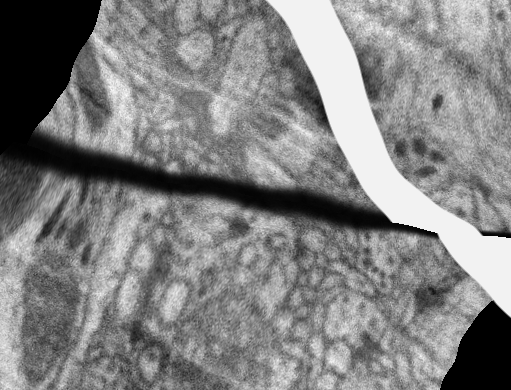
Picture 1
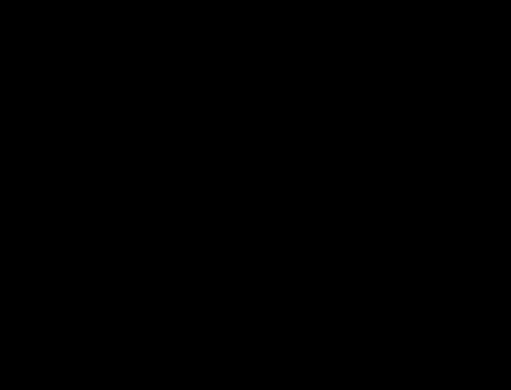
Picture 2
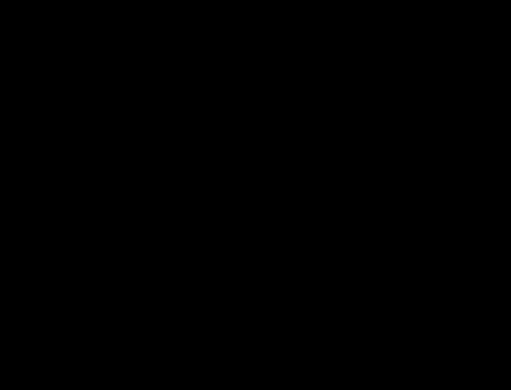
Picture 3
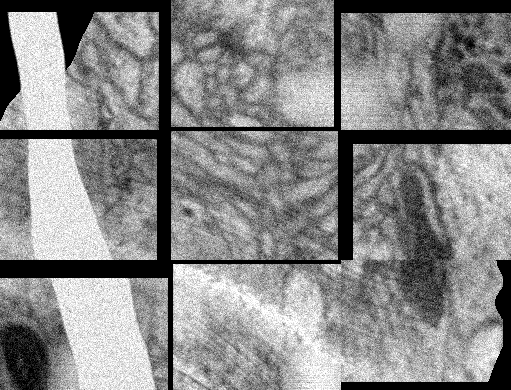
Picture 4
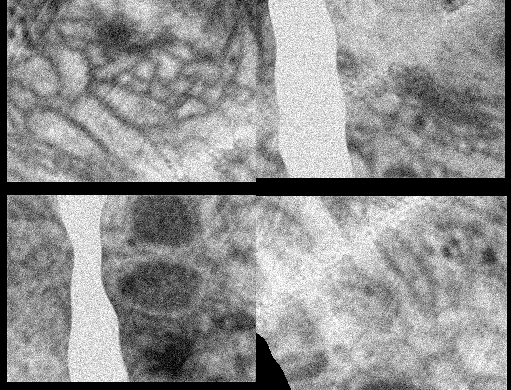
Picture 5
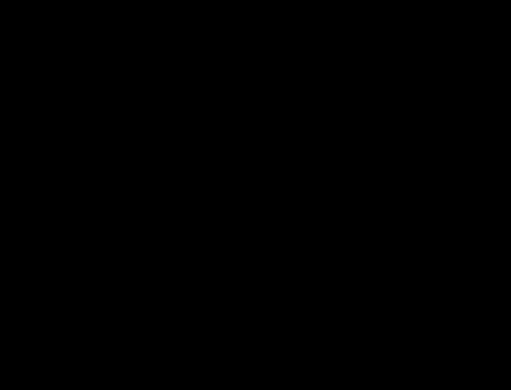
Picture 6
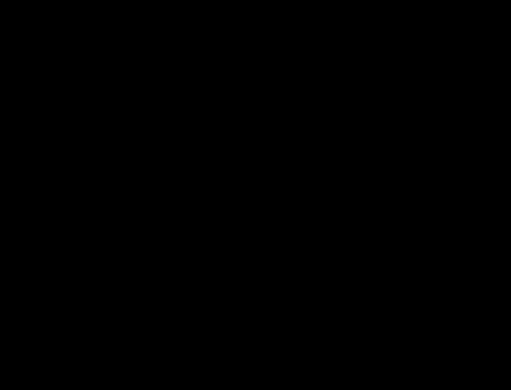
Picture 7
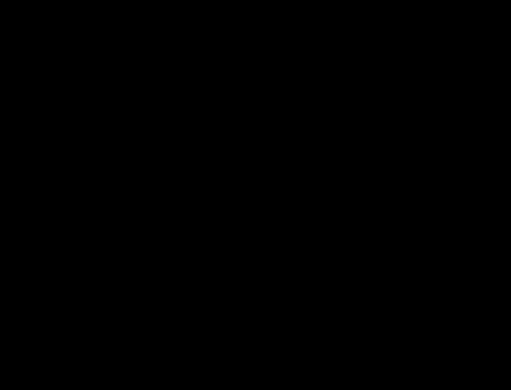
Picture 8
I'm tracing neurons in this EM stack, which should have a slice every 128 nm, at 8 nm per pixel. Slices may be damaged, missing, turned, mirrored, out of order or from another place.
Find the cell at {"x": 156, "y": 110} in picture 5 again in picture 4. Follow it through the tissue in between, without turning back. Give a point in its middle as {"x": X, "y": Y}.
{"x": 187, "y": 76}

